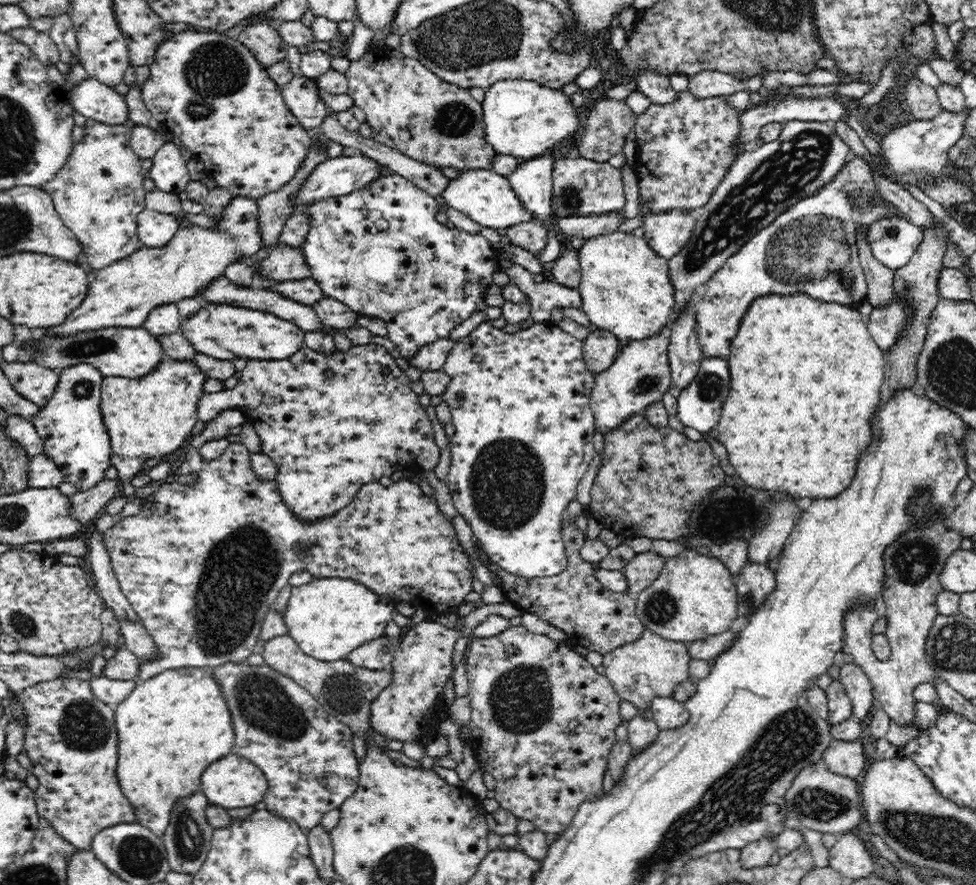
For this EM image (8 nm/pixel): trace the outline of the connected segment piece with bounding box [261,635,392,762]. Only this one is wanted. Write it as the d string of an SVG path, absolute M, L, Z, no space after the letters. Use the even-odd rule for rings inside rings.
M290 636L270 638L264 644L261 654L265 664L279 673L290 677L294 682L304 687L314 698L336 719L346 724L353 733L353 748L359 762L366 758L367 738L365 735L372 730L370 725L370 704L376 700L378 694L390 686L392 682L392 667L384 670L370 670L356 666L346 658L326 662L304 654L298 643Z

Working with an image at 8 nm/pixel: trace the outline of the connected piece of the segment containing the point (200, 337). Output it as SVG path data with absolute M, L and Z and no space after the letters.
M209 304L190 318L182 319L180 332L194 345L196 352L220 360L236 358L284 359L305 346L305 333L293 322L271 313L236 306Z

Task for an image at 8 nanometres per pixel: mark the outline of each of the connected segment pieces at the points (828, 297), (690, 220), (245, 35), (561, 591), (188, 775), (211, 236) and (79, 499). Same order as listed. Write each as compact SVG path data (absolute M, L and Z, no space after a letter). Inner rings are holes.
M855 155L850 162L845 162L843 167L838 171L838 174L834 175L834 178L827 184L824 185L821 189L817 190L817 193L811 194L808 198L803 198L801 201L795 202L792 206L789 206L782 214L779 214L766 228L759 230L758 233L754 234L753 238L750 238L749 242L746 242L745 246L742 246L742 249L739 252L734 254L734 257L730 257L729 260L726 262L726 265L723 268L720 268L718 272L716 272L711 278L708 283L706 283L706 292L704 292L704 298L700 303L694 304L691 306L692 313L695 316L695 325L697 330L697 339L702 349L703 358L704 357L716 357L716 358L723 358L727 360L730 354L730 344L732 339L734 338L735 334L738 332L740 328L740 324L742 322L742 317L746 315L748 308L752 305L754 300L757 300L761 297L766 297L772 294L778 294L782 296L787 295L794 295L805 292L806 295L817 299L818 301L822 302L830 302L830 303L838 303L840 305L845 305L848 307L857 308L860 306L862 302L867 299L867 281L859 262L858 257L858 250L857 246L855 245L855 240L859 238L858 228L861 230L868 231L868 226L870 224L874 224L876 220L880 220L880 218L886 218L886 216L899 216L899 212L892 203L888 203L882 197L878 197L878 193L876 193L876 181L874 181L874 173L872 173L872 167L870 167L870 163L864 159L864 157L860 155ZM858 202L865 202L865 205L860 207ZM841 276L850 277L851 285L848 287L844 285L841 281Z
M666 210L643 219L650 249L658 257L672 258L686 246L693 233L696 214L683 210Z
M270 22L249 24L240 32L238 40L250 50L260 64L266 68L286 58L286 50L290 47Z
M567 516L561 522L567 565L560 574L551 577L532 577L526 580L524 577L512 574L490 561L486 551L482 549L480 541L476 538L473 540L481 555L487 560L487 566L500 577L498 586L504 593L505 602L512 603L522 612L536 614L538 618L563 630L568 638L574 638L582 648L588 648L589 651L596 651L605 655L611 650L638 640L642 636L645 626L635 613L636 599L626 593L617 593L607 589L594 574L600 568L622 571L625 564L636 554L636 551L622 542L616 548L611 548L611 552L598 564L584 561L580 557L580 550L587 536L580 531L572 518L570 521L570 518Z
M212 668L170 669L145 681L137 682L134 690L117 705L114 719L118 730L118 783L122 794L133 806L137 823L162 836L169 825L174 804L201 790L202 773L207 766L233 752L235 738L232 715L213 677Z
M236 196L232 198L230 206L215 229L206 229L194 224L182 222L176 231L176 235L170 239L170 243L160 249L142 247L131 256L114 262L111 266L102 268L96 272L94 282L88 284L88 292L82 302L60 326L46 327L41 332L47 332L49 336L61 336L66 338L70 334L86 332L86 330L100 330L100 328L116 327L119 329L142 327L149 316L149 313L158 306L178 303L185 298L196 298L198 293L216 278L225 275L226 268L230 264L242 262L241 256L259 258L264 254L262 235L258 230L257 203L255 199L247 196Z
M104 478L92 488L77 491L69 496L73 518L78 519L80 525L98 518L103 513L103 508L112 500L120 488L120 481L123 480Z

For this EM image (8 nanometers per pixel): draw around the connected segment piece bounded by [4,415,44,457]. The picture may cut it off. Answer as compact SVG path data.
M10 415L4 426L4 433L6 433L6 437L16 441L16 445L24 447L26 453L31 457L42 455L42 450L44 450L42 437L27 418Z

